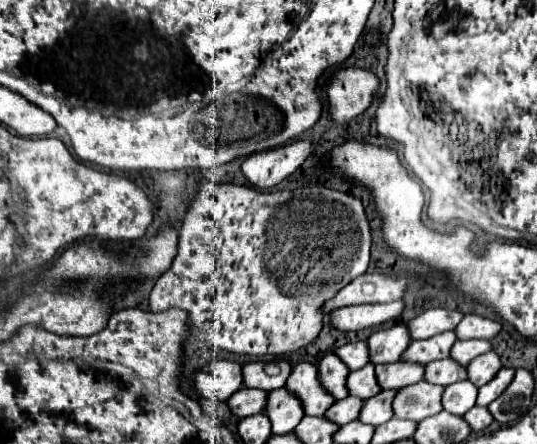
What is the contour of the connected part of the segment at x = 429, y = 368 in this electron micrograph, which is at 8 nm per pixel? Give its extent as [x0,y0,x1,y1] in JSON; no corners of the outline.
[424,359,468,385]

